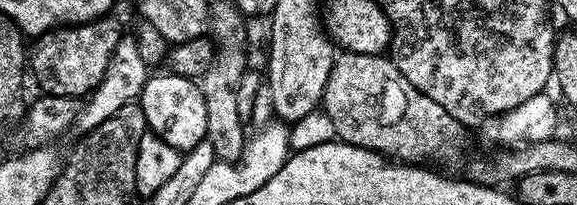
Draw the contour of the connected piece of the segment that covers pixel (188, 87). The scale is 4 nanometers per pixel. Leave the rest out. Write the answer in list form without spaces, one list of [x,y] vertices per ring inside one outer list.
[[[148,75],[137,103],[145,114],[148,129],[165,142],[169,142],[169,146],[178,148],[185,154],[207,138],[203,89],[190,76],[166,75]]]

